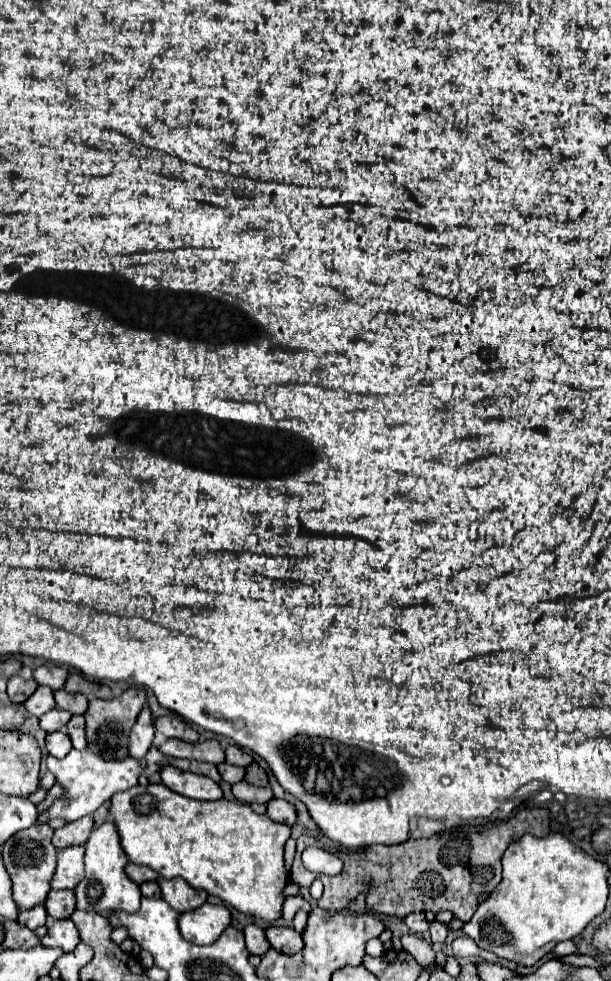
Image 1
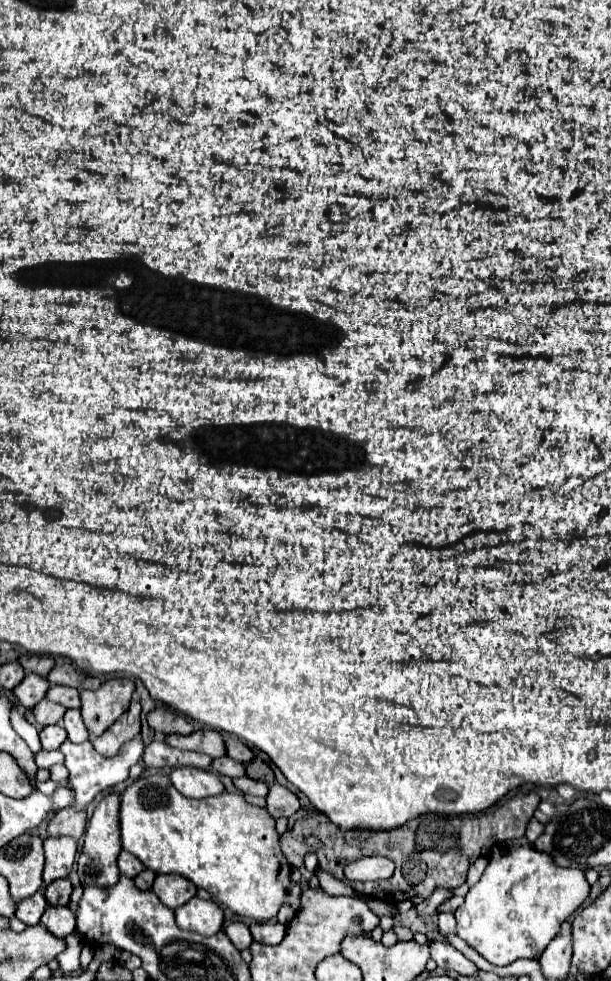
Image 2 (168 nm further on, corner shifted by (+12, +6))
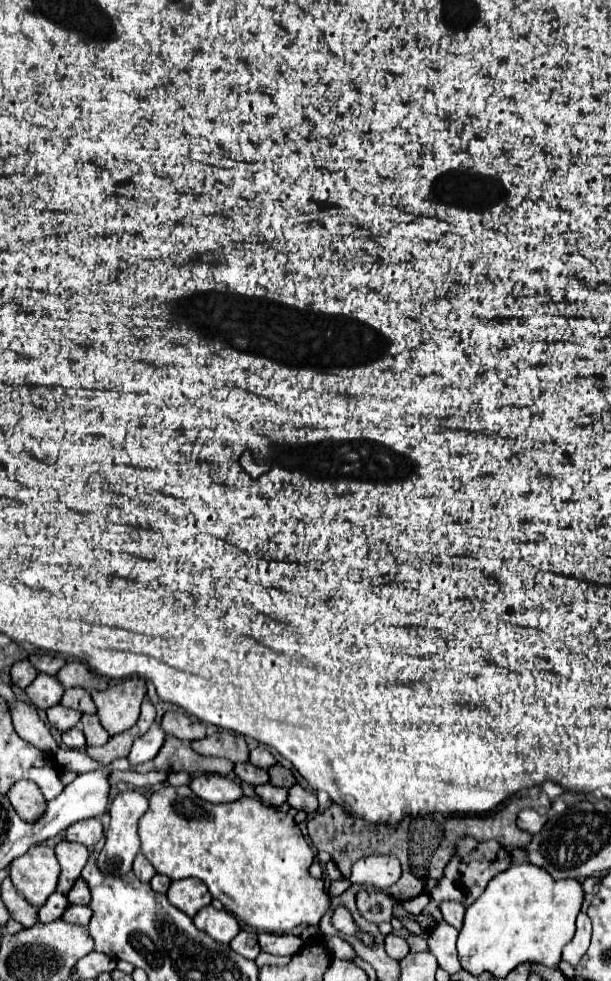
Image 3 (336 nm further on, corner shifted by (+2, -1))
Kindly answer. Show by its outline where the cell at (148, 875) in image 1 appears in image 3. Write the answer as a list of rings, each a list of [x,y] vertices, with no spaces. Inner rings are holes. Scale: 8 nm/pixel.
[[[138,854],[136,860],[134,860],[134,874],[136,874],[142,882],[150,882],[152,876],[156,874],[156,870],[154,870],[154,866],[152,866],[142,854]]]

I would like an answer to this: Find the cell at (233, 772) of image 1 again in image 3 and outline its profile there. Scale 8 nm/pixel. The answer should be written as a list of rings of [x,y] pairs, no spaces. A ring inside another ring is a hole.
[[[242,762],[242,764],[236,764],[234,772],[240,776],[240,780],[252,784],[252,786],[258,786],[258,784],[266,784],[270,780],[268,776],[268,770],[262,770],[262,768],[256,768],[252,766],[250,762]]]

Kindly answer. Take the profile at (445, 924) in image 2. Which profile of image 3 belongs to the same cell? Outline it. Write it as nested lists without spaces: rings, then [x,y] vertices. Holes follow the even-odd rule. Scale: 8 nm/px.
[[[442,902],[440,904],[440,912],[442,918],[452,924],[456,930],[462,928],[462,920],[464,920],[465,907],[462,902]]]

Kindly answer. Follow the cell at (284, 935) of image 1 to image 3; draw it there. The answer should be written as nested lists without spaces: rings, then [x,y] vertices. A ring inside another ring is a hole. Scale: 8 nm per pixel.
[[[260,932],[258,944],[262,952],[268,954],[278,954],[278,956],[292,956],[302,948],[302,940],[292,934],[268,934]]]

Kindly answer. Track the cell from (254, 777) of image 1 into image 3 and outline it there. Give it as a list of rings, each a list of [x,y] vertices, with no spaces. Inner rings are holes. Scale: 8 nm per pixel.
[[[280,764],[272,766],[268,772],[270,772],[270,782],[272,782],[272,784],[276,784],[276,786],[292,788],[292,786],[296,784],[296,778],[294,778],[294,774],[292,774],[290,770],[286,770],[284,766],[280,766]]]

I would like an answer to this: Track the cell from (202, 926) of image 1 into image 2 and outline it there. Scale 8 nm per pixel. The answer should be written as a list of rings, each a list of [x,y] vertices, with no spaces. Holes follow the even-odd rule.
[[[190,899],[186,905],[178,907],[176,911],[176,925],[184,931],[194,931],[204,937],[214,935],[222,929],[222,909],[214,901],[204,901],[204,899]]]

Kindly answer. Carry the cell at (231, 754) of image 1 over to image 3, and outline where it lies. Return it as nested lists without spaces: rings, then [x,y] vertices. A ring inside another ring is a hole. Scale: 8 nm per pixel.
[[[264,744],[256,746],[252,752],[250,752],[250,764],[254,766],[260,766],[260,768],[270,768],[276,764],[276,758],[272,756],[270,748],[266,748]]]

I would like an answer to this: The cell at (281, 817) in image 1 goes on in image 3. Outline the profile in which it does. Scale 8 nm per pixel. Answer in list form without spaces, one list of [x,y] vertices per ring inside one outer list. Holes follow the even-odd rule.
[[[296,784],[288,792],[288,804],[296,810],[304,810],[306,814],[312,814],[318,808],[318,798],[314,792],[306,792],[300,784]]]

